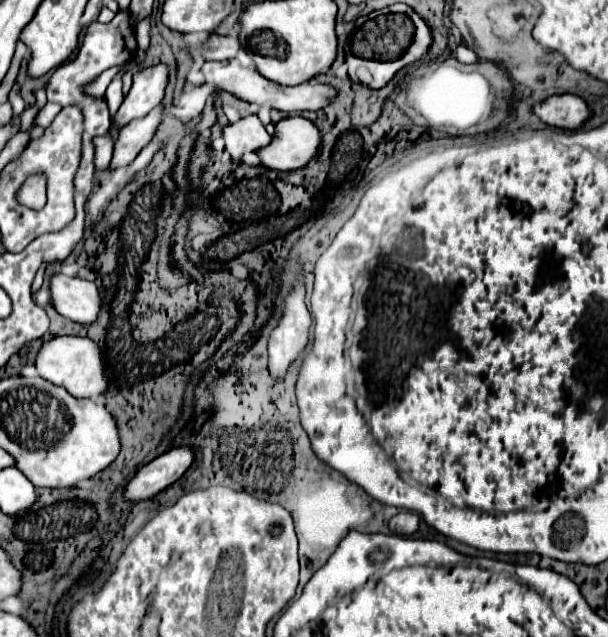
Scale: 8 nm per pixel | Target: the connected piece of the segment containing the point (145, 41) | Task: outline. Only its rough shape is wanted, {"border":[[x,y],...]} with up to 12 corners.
{"border":[[149,17],[137,25],[137,47],[149,47]]}

